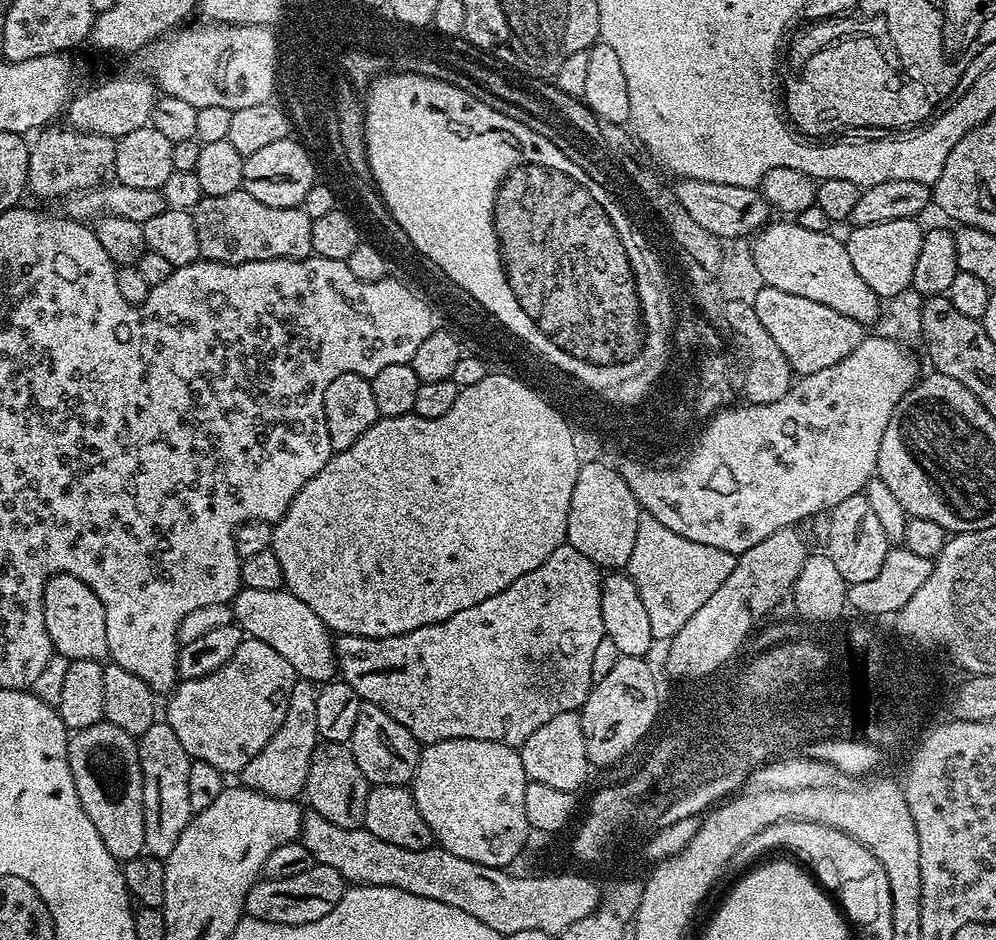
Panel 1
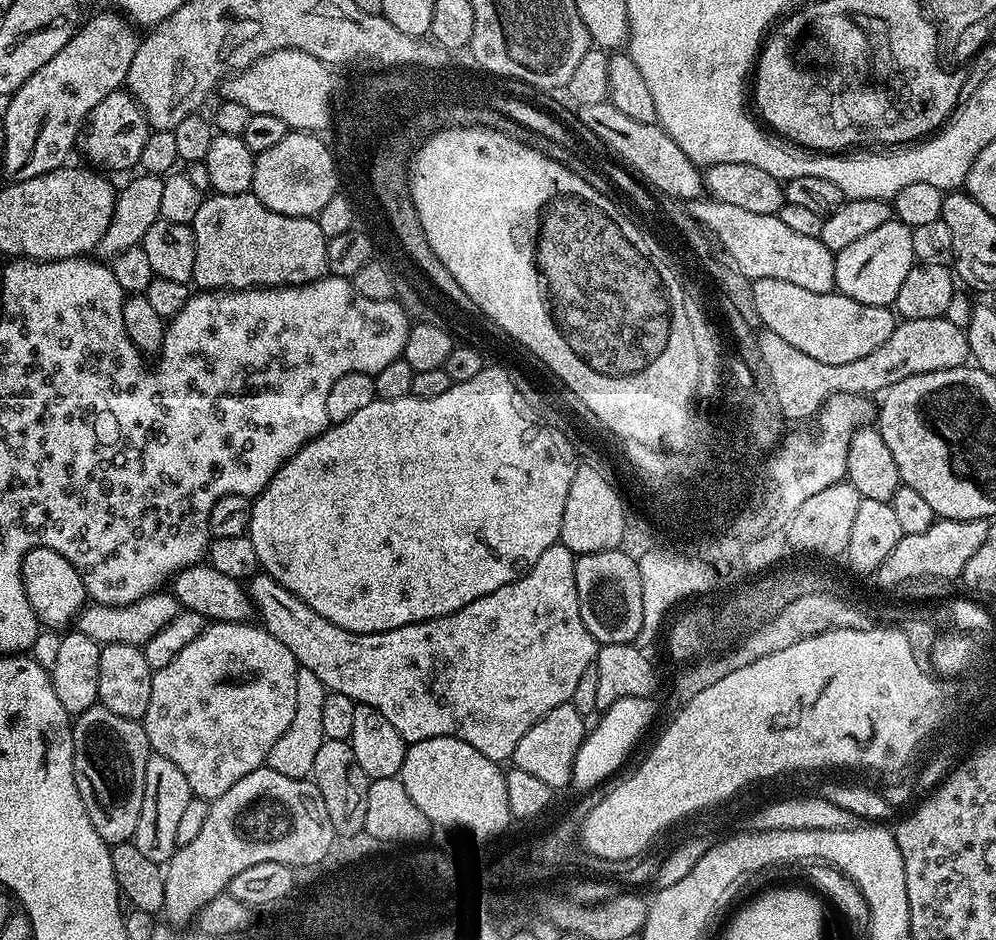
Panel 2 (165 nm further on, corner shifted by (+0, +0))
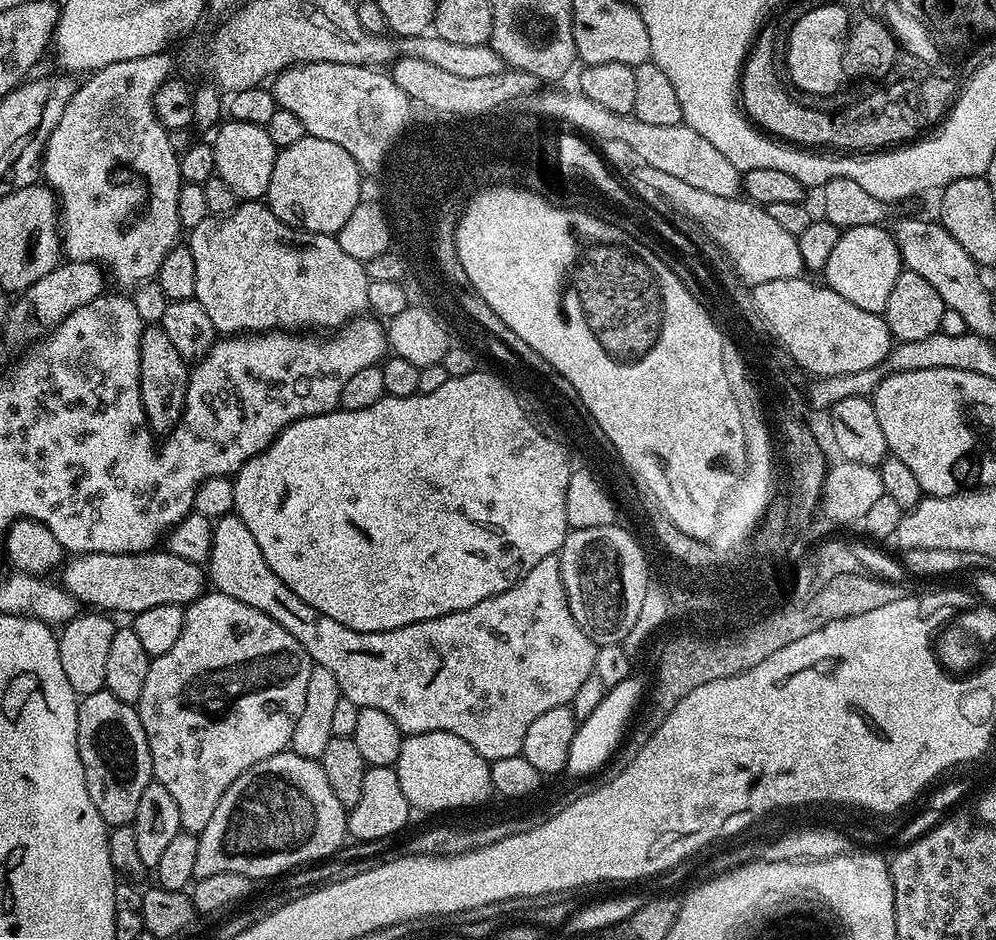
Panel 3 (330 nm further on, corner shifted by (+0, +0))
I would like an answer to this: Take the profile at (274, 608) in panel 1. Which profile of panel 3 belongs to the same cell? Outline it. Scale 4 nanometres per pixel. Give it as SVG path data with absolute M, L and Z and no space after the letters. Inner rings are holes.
M167 550L130 554L72 554L63 561L58 575L59 583L65 591L78 598L81 605L105 614L135 614L154 606L171 604L187 606L206 591L205 569L194 562L186 562L186 558L178 558L178 554Z

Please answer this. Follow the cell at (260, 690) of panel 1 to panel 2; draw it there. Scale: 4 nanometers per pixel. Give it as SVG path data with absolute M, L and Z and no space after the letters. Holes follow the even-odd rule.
M212 622L170 662L152 673L150 706L142 721L149 749L170 758L190 784L193 797L217 800L238 778L265 767L270 750L294 722L296 669L294 654L264 627L252 622Z

